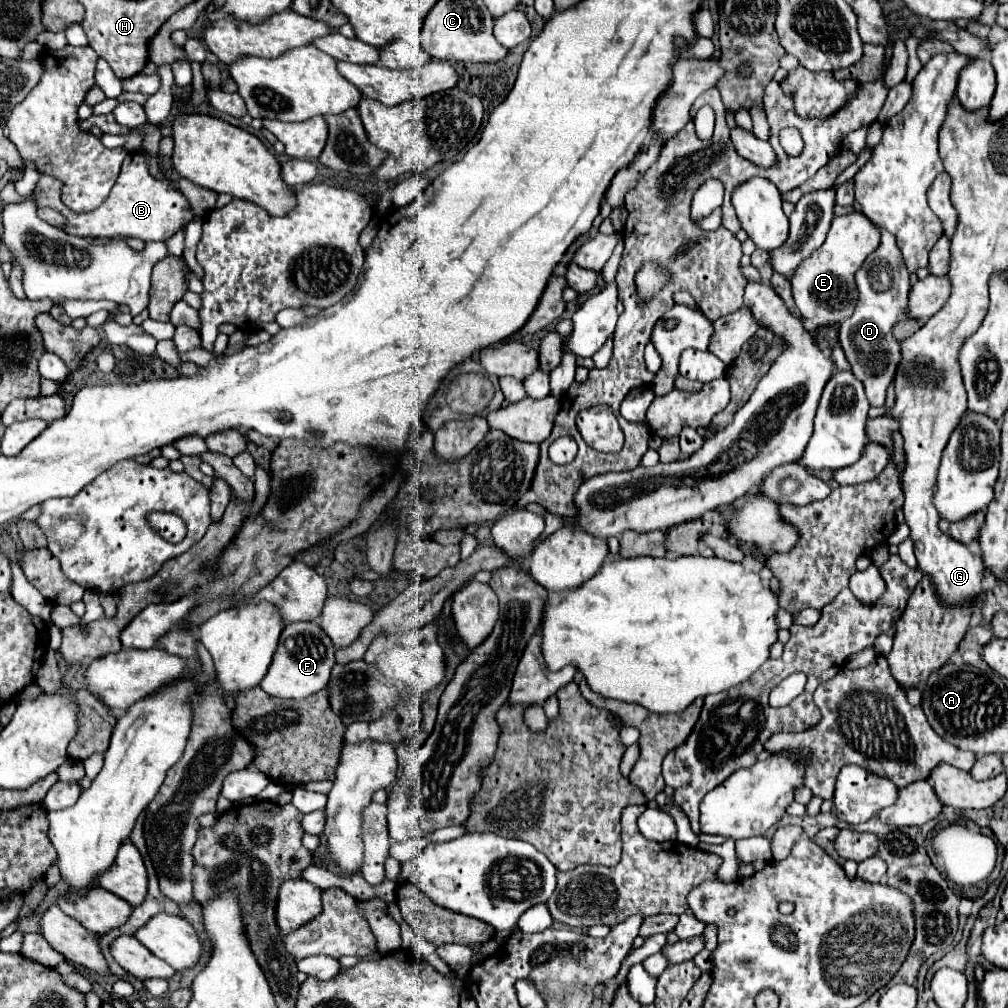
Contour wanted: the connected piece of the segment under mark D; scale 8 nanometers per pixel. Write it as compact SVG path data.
M880 230L880 236L880 248L868 256L866 264L858 270L856 276L860 290L858 308L854 310L854 316L840 326L838 332L838 340L850 362L852 374L864 384L872 406L884 406L886 390L892 386L898 364L902 362L900 342L892 336L892 328L902 316L906 316L910 294L910 274L902 264L902 254L896 248L894 236L890 236L886 230Z

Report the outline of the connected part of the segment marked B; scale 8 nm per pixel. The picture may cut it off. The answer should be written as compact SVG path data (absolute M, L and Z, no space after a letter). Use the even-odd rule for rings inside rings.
M130 152L122 164L122 172L118 176L118 182L114 184L110 196L92 212L72 212L66 208L60 200L60 188L62 182L54 180L52 176L40 174L40 180L34 190L34 198L38 206L48 206L58 210L66 216L68 226L66 232L82 238L140 238L144 242L164 242L172 238L176 232L184 230L188 222L192 222L194 212L188 204L188 200L182 196L180 190L176 190L166 178L154 178L148 170L148 160L142 152Z

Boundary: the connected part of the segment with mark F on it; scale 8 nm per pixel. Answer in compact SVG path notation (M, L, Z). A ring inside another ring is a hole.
M292 622L284 628L282 636L280 636L280 644L278 650L272 658L272 664L266 672L266 676L260 682L260 688L276 698L282 700L302 700L308 698L316 692L320 692L330 678L330 670L336 664L334 660L334 644L332 640L326 636L326 632L322 632L322 628L316 622ZM286 640L294 640L294 650L286 648Z

